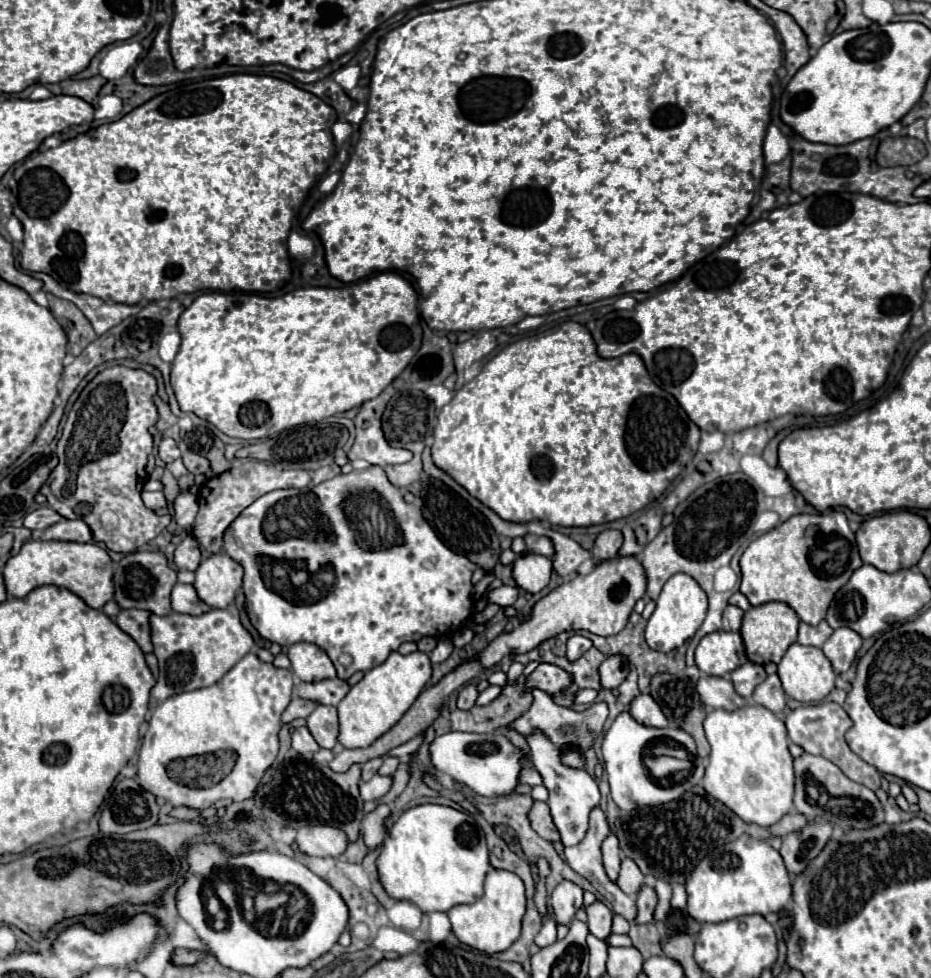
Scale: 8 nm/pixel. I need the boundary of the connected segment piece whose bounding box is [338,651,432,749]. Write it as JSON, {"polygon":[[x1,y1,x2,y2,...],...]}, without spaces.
{"polygon":[[398,651,390,653,390,657,370,669,360,683,356,683,350,693,338,705,340,717,340,737,338,741,352,749,352,747,368,747,380,735,384,735,396,721,408,711,408,707,416,701,424,685,432,675,432,665,426,653,414,651,410,655,400,655]]}

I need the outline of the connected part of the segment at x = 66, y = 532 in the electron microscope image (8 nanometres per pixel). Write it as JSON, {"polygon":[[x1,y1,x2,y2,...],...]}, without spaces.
{"polygon":[[60,521,56,525,50,525,40,539,44,541,70,541,70,543,90,543,92,541,92,533,90,527,84,521]]}

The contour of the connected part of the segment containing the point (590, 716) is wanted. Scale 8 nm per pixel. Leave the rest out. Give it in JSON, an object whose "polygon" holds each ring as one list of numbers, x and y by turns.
{"polygon":[[534,689,532,693,534,693,534,703,532,703,530,713,526,713,520,719,512,721,514,729,518,729,522,735,526,735,534,727,538,727,538,729,542,729,554,741,556,747,560,747,560,751,566,751,568,747,576,747,580,753,586,753,594,745,594,739,602,731,604,721,608,717,606,703,594,703,594,705,590,705,584,711,572,711,572,709,556,705,542,689]]}

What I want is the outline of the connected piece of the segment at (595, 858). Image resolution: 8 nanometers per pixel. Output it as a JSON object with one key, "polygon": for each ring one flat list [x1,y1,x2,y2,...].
{"polygon":[[598,807,598,809,594,809,592,815,590,815,590,829,588,829,584,841,578,843,578,845,574,845,574,847,566,847,566,849,564,849,566,861,568,861,568,865,570,865,576,873,584,875,584,877,594,885,594,889,596,889,598,893,602,893,602,895,612,903,616,915,622,915,628,923,634,923,634,919,636,919,636,901,634,901,634,897,624,895,624,893,620,891,620,887,608,879,608,875,606,875,606,871,604,871,604,865,602,865,602,841,604,841,608,835,610,835,608,821,606,821,602,809]]}

